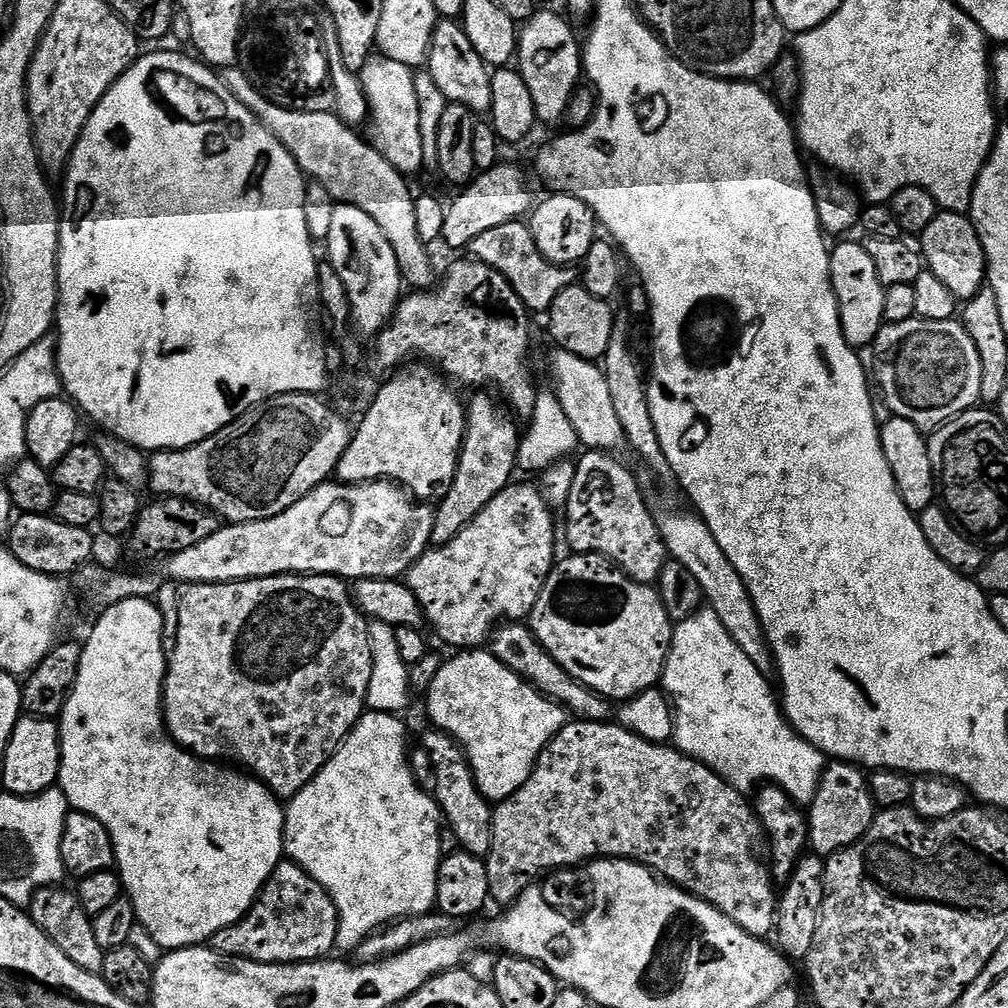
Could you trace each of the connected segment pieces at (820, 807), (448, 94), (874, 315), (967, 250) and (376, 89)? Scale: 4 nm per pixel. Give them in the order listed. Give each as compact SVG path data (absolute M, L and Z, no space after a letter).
M832 762L825 767L820 775L820 785L814 794L812 803L807 805L806 815L808 818L808 843L815 855L830 857L835 852L841 852L851 844L856 844L870 830L878 809L868 789L868 776L855 764L847 762Z
M440 20L437 23L428 51L426 71L433 76L438 89L442 90L448 102L466 106L477 114L491 113L492 72L478 54L478 50L474 50L470 38L457 21Z
M845 239L843 242L845 244L840 244L837 248L833 247L831 249L828 261L830 262L830 278L832 279L832 289L834 290L834 294L836 295L836 301L838 302L838 310L840 311L840 325L842 326L842 334L846 338L846 342L852 348L857 350L867 349L869 346L876 343L876 335L879 334L881 328L884 327L884 315L882 314L882 298L884 297L885 286L882 282L878 282L878 273L874 271L874 261L871 260L870 254L866 254L866 250L864 249L863 243L857 242L855 244L854 241Z
M941 211L934 218L934 222L926 226L922 240L924 240L922 255L927 271L932 272L934 278L938 278L943 285L948 286L950 294L954 294L957 301L969 300L974 294L978 294L980 288L985 287L988 259L976 228L967 215Z
M376 54L358 75L368 99L371 139L375 148L384 155L386 162L390 162L390 166L403 172L405 177L412 178L416 171L423 169L421 119L413 69Z

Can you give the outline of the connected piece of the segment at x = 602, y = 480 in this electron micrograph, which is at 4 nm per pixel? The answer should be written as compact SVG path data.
M588 450L581 460L575 461L576 473L570 486L566 511L568 511L568 544L573 553L597 552L611 560L620 571L626 573L634 582L655 585L660 579L662 566L666 559L664 540L656 525L654 512L648 509L640 484L632 477L632 472L624 464L619 464L615 455L607 452Z

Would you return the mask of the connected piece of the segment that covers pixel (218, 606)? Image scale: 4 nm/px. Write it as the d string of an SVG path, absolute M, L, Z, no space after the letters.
M281 574L253 580L232 580L229 584L177 583L168 587L162 592L164 657L168 663L168 672L164 675L164 722L168 735L181 748L193 752L201 760L243 766L281 801L291 800L316 777L322 766L326 766L328 759L339 750L340 743L348 737L366 711L372 673L372 647L369 621L357 608L353 589L341 577L323 574Z

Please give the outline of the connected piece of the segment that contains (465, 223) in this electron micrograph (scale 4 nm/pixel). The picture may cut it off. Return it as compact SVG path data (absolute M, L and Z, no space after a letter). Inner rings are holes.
M501 162L490 170L480 172L471 184L467 185L456 196L456 201L447 207L444 213L444 225L440 240L452 248L467 249L478 234L486 234L498 222L520 220L531 213L538 196L532 193L532 184L528 176L516 164Z

